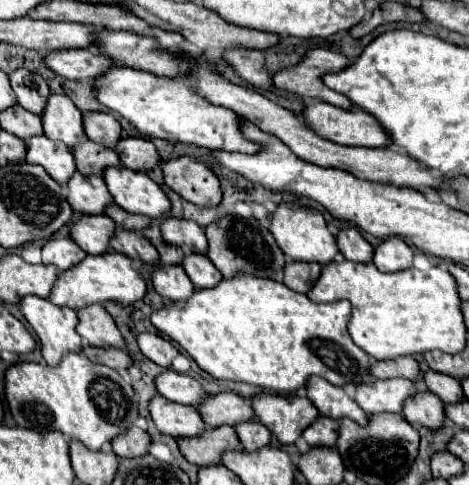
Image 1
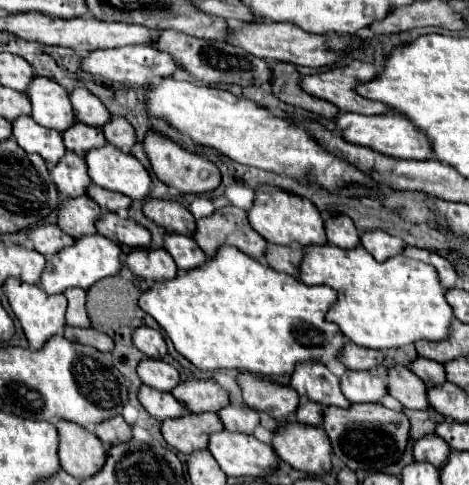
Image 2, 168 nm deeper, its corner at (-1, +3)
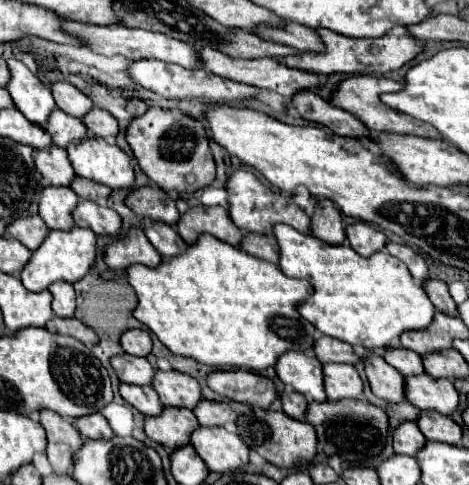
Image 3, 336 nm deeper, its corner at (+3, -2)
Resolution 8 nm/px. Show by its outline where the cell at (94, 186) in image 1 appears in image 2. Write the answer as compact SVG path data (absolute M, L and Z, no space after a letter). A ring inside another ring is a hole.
M66 153L64 161L50 167L54 183L60 193L66 197L80 197L86 193L86 185L90 183L86 161L76 153Z

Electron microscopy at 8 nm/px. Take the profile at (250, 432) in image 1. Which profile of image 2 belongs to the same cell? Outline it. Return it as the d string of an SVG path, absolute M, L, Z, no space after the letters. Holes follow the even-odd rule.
M226 405L224 409L220 409L220 413L216 413L220 417L220 421L224 423L224 427L228 431L240 431L240 433L252 433L254 427L260 423L258 413L254 409L240 409L234 405Z

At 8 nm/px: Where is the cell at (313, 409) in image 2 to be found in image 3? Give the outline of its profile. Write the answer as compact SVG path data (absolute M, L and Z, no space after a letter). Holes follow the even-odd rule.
M292 392L290 396L282 396L282 410L294 418L294 420L304 420L306 416L306 410L308 410L308 400L302 396L302 394L296 394Z

